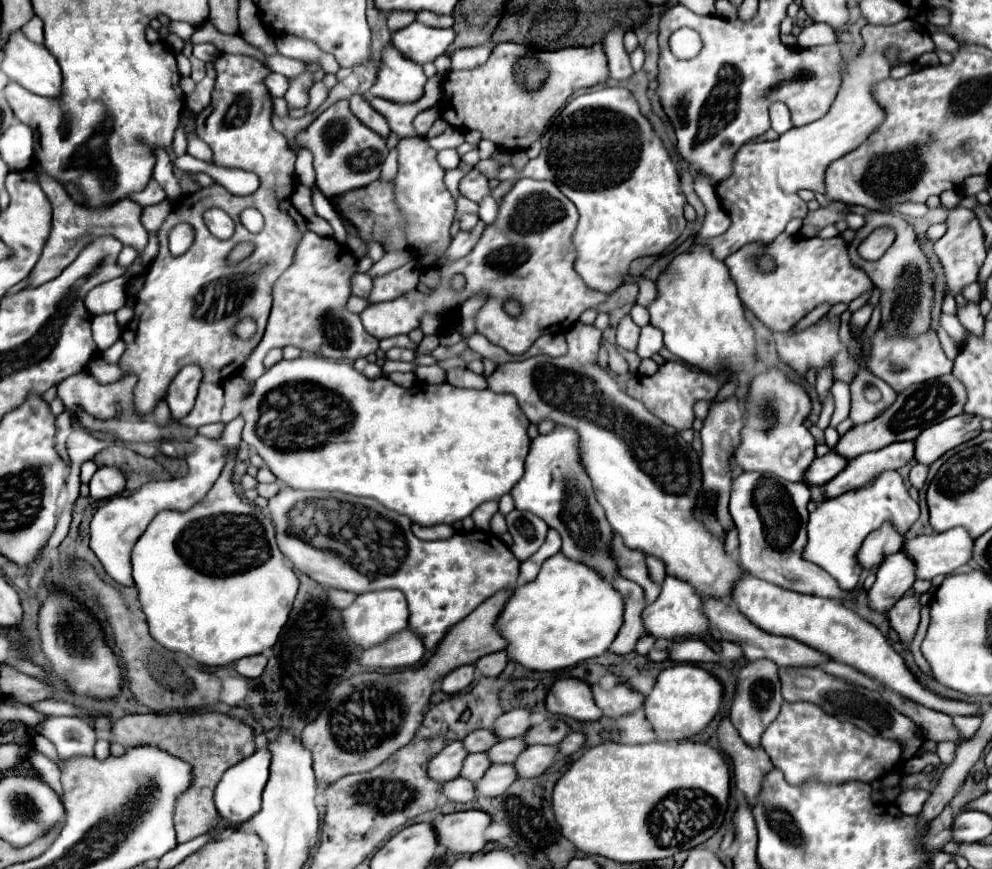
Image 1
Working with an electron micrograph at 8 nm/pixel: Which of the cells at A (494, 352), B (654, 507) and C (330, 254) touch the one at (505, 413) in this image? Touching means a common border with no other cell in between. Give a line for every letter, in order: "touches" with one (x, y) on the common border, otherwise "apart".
A: apart
B: touches (514, 397)
C: touches (259, 377)

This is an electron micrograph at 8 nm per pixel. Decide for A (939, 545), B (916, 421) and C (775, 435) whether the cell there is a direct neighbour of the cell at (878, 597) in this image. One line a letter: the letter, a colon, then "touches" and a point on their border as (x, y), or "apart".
A: touches (913, 562)
B: apart
C: apart

